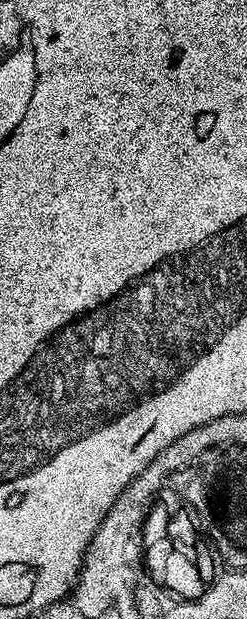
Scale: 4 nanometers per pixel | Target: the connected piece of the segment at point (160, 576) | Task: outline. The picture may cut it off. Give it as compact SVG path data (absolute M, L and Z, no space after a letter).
M154 509L146 516L142 527L144 566L154 579L154 584L170 592L179 601L193 601L204 590L202 571L198 568L198 547L194 544L194 531L190 523L181 524L166 509Z

